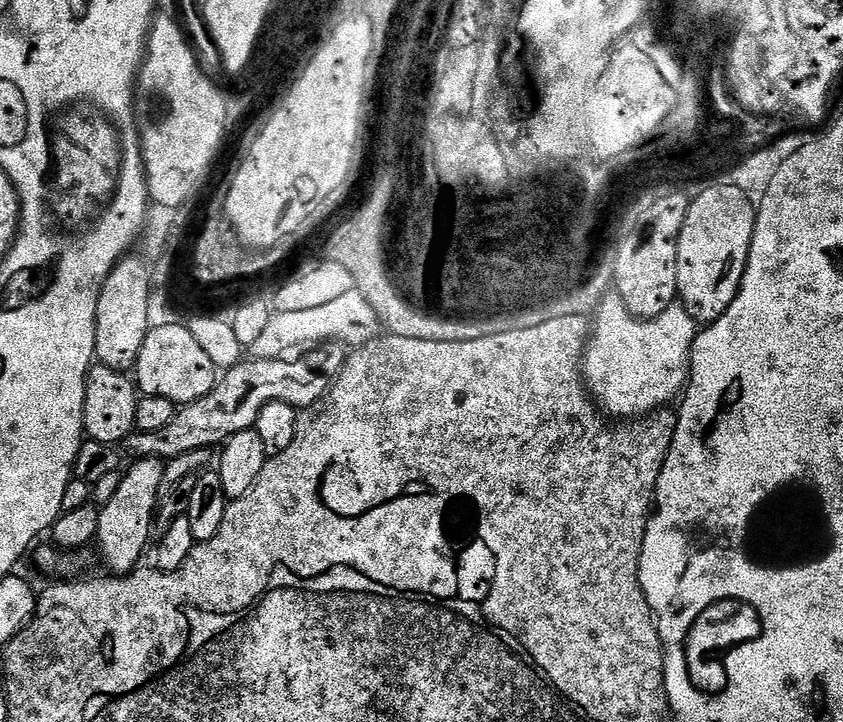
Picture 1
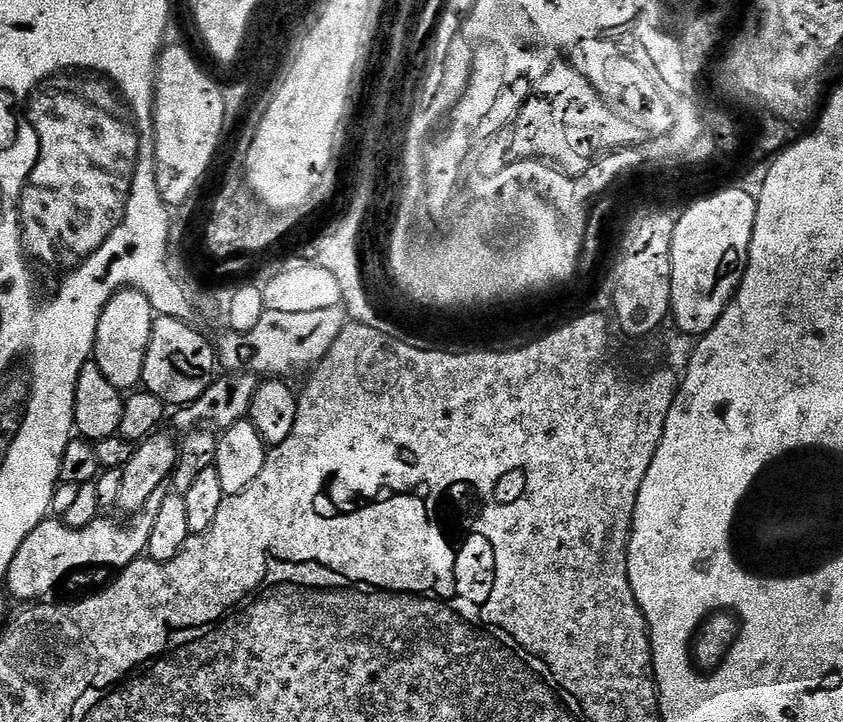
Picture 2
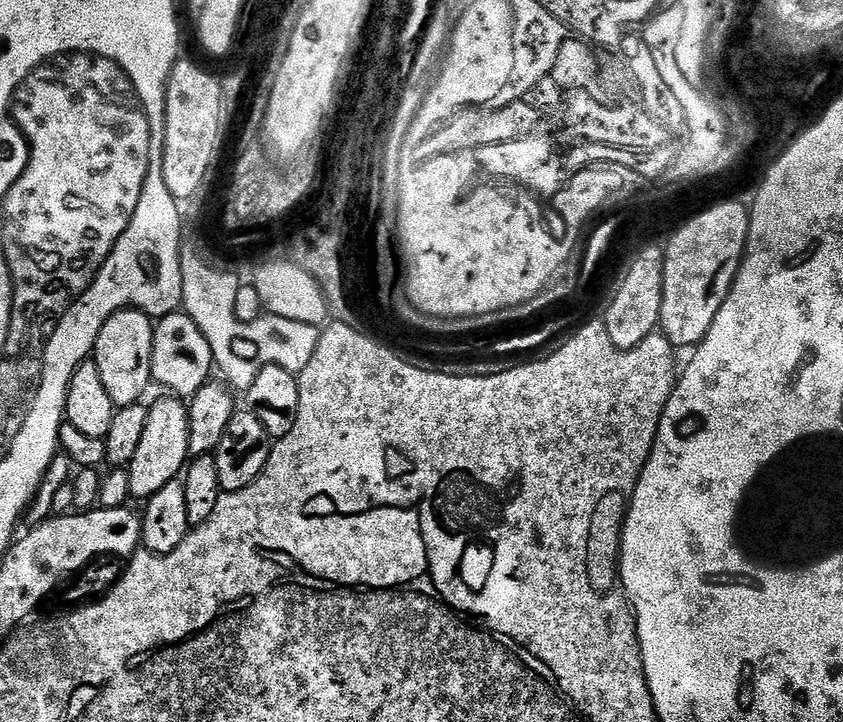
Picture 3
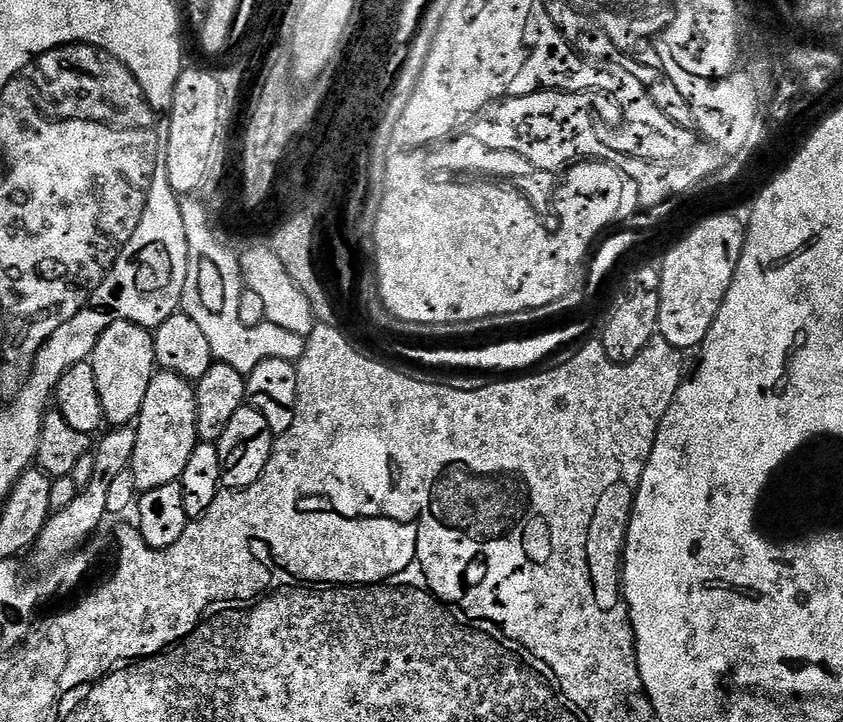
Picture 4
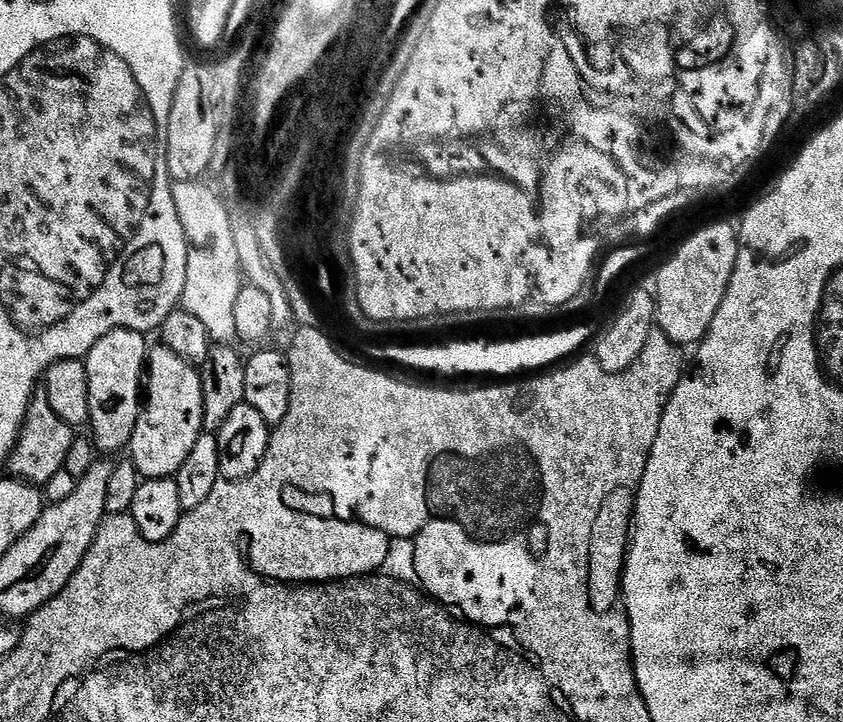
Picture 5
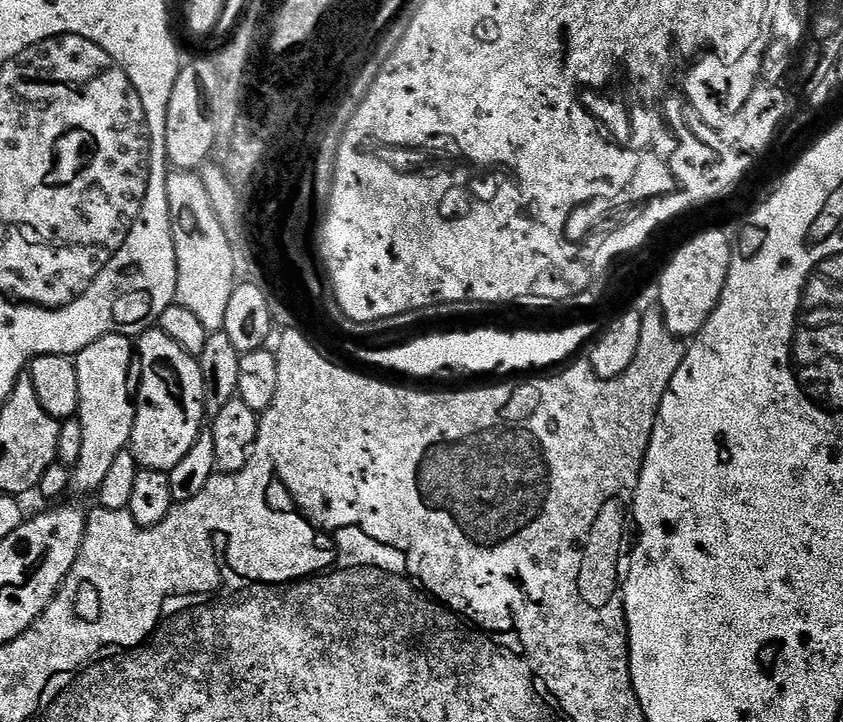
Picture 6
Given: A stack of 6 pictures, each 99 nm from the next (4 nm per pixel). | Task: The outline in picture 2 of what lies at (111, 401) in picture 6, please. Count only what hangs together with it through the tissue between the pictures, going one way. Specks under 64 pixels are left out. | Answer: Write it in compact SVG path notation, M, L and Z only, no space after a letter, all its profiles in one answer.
M124 288L120 292L115 292L110 302L106 302L102 318L98 318L94 362L98 370L106 374L110 386L121 390L132 390L143 381L146 350L150 346L153 319L153 301L147 300L137 288Z

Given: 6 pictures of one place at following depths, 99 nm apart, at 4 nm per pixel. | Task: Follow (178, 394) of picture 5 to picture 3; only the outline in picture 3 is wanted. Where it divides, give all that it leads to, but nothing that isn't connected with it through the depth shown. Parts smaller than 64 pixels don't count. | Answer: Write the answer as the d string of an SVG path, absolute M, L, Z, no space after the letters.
M171 394L161 395L161 400L151 401L146 430L142 433L142 442L138 442L138 450L134 450L134 458L126 466L130 478L132 496L147 498L152 496L166 482L177 479L189 463L188 439L188 409L183 399Z

